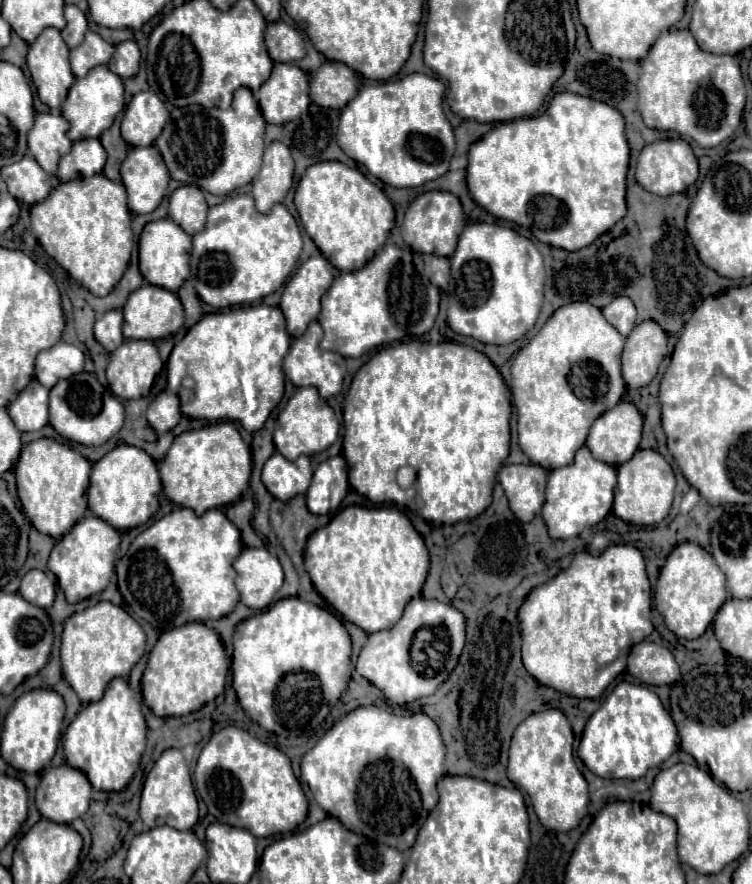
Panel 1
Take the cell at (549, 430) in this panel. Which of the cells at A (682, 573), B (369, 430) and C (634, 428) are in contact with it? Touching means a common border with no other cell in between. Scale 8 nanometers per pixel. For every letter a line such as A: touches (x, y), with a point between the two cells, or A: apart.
A: apart
B: touches (510, 397)
C: touches (599, 416)

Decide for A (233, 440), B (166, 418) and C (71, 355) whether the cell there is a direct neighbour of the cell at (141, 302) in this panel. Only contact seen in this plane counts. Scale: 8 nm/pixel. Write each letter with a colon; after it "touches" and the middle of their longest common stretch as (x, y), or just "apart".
A: apart
B: apart
C: apart

